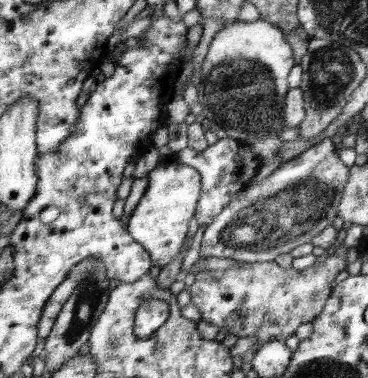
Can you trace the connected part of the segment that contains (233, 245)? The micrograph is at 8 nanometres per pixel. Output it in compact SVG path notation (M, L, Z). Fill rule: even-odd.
M333 136L326 137L295 159L283 162L263 181L245 186L206 227L199 255L206 258L231 258L248 264L274 261L279 259L279 255L287 255L303 243L313 243L314 239L327 228L335 228L335 219L339 219L339 203L342 202L345 187L350 182L351 167L347 167L347 163L343 163L343 159L339 158L332 138Z

